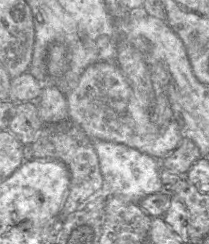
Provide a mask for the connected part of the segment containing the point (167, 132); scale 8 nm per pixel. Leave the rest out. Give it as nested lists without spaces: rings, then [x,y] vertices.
[[[100,61],[88,66],[76,87],[64,94],[68,118],[79,125],[91,140],[124,144],[162,160],[183,139],[176,120],[171,120],[165,127],[158,127],[151,121],[150,110],[140,105],[116,61]]]

